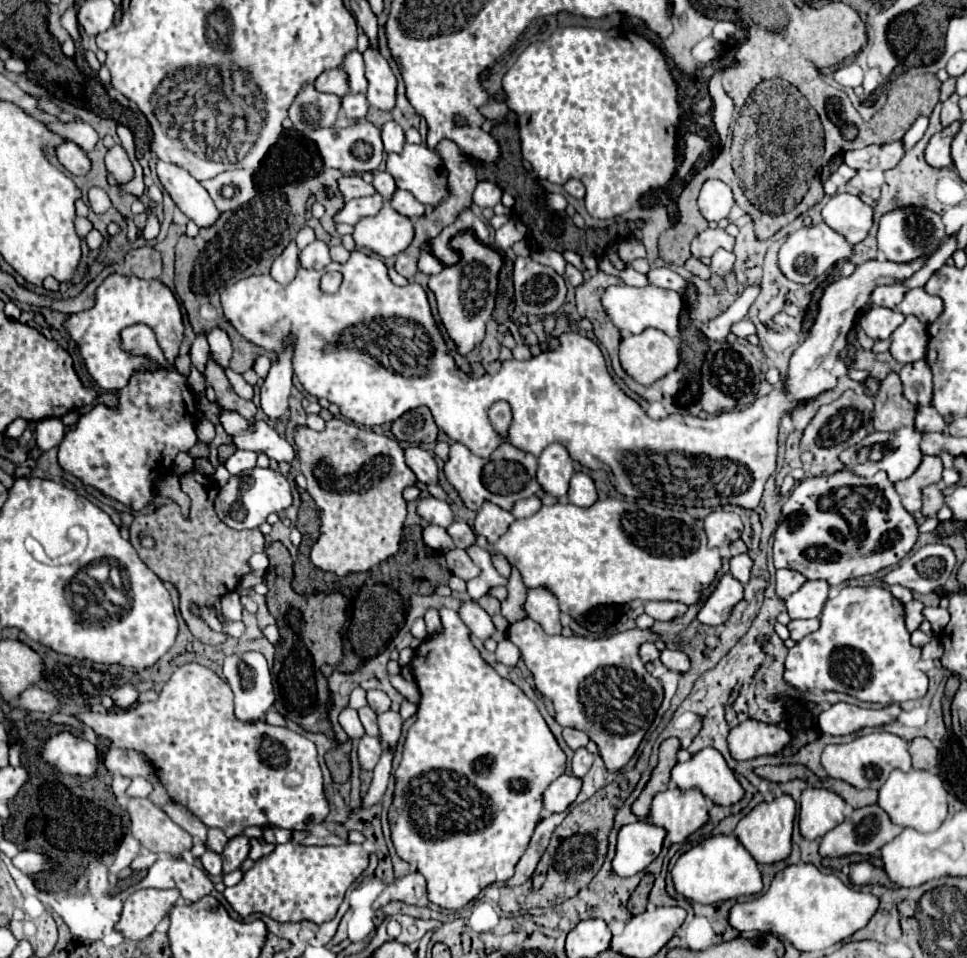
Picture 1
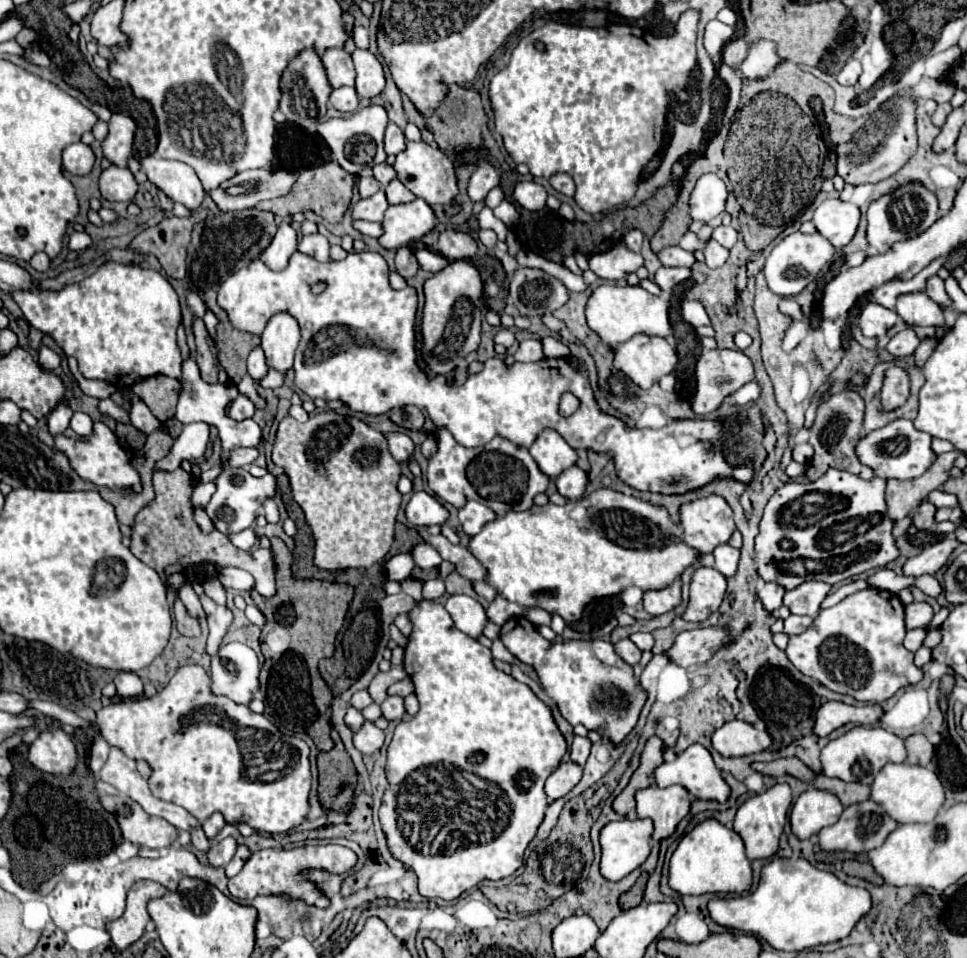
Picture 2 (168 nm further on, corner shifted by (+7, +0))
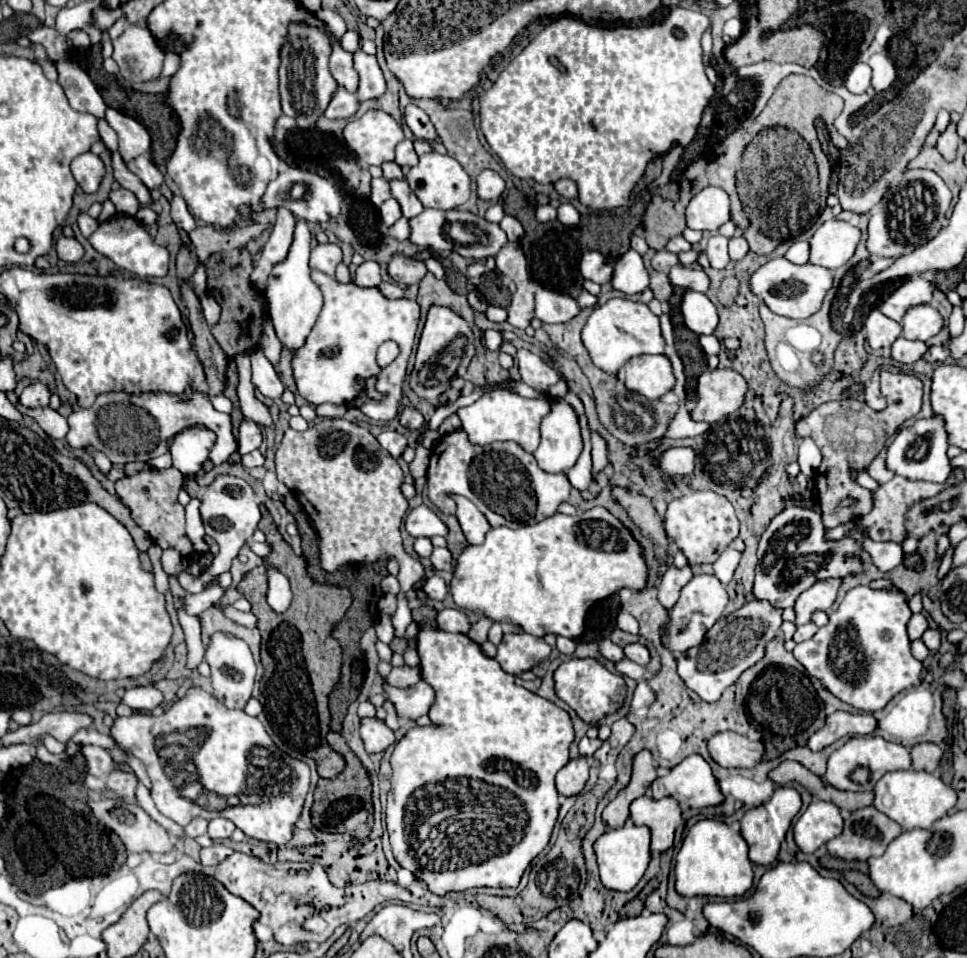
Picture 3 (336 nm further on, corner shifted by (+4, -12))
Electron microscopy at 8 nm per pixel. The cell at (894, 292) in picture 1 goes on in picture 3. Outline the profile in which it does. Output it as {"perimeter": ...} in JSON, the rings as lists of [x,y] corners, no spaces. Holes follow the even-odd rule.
{"perimeter":[[[922,277],[908,279],[894,293],[890,293],[890,297],[880,305],[880,311],[894,321],[902,321],[902,317],[910,307],[930,303],[932,291],[934,291],[934,285],[930,281]]]}

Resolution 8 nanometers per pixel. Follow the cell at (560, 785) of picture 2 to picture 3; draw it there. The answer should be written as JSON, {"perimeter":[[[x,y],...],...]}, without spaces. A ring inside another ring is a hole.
{"perimeter":[[[584,755],[570,759],[556,775],[558,793],[564,797],[578,795],[586,781],[588,781],[588,761]]]}

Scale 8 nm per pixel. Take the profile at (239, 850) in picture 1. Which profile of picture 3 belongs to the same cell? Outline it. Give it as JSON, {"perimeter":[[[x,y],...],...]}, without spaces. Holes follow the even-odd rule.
{"perimeter":[[[224,843],[210,845],[210,847],[204,847],[200,851],[200,861],[202,861],[202,865],[216,865],[218,861],[224,861],[230,853],[234,853],[234,849],[224,845]]]}

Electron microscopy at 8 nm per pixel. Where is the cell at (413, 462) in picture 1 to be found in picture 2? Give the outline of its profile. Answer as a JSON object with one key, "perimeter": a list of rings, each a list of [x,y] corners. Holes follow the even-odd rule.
{"perimeter":[[[389,433],[387,435],[389,441],[389,451],[391,455],[399,461],[399,463],[409,463],[409,459],[415,453],[415,445],[413,441],[405,435],[405,433]]]}

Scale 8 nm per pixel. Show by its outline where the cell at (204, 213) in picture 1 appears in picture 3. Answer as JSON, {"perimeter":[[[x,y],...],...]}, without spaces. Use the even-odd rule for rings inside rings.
{"perimeter":[[[136,157],[136,159],[128,161],[126,167],[128,167],[134,175],[138,175],[138,179],[140,179],[148,189],[156,189],[156,187],[160,187],[160,185],[164,183],[162,173],[160,173],[160,171],[156,169],[156,165],[154,165],[150,159],[146,159],[146,157]]]}

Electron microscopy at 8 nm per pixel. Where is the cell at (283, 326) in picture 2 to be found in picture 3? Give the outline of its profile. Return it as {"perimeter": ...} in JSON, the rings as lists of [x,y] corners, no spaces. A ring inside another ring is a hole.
{"perimeter":[[[298,221],[288,257],[284,261],[280,261],[278,265],[274,265],[270,279],[268,279],[268,289],[264,293],[264,297],[268,301],[268,313],[274,321],[276,335],[280,337],[282,345],[286,345],[290,351],[296,351],[304,345],[306,335],[314,327],[318,313],[322,309],[322,293],[316,287],[316,283],[310,279],[310,267],[308,267],[310,241],[312,241],[312,235],[310,235],[308,223]]]}

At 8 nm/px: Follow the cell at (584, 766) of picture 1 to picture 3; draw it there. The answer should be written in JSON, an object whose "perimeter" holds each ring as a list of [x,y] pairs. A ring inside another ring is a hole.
{"perimeter":[[[582,737],[580,739],[580,755],[586,755],[586,757],[592,757],[592,753],[596,749],[600,749],[602,741],[596,737],[596,739],[588,739],[588,737]]]}

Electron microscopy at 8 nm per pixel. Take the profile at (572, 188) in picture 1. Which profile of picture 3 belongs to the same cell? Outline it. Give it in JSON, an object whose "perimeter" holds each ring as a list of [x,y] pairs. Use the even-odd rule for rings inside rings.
{"perimeter":[[[558,179],[554,183],[556,191],[564,197],[564,199],[576,199],[578,197],[578,191],[576,191],[576,183],[572,179]]]}

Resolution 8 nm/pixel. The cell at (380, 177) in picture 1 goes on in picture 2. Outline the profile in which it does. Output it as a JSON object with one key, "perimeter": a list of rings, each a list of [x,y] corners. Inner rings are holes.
{"perimeter":[[[385,163],[375,165],[375,167],[373,167],[373,177],[375,177],[383,187],[387,187],[389,181],[395,179],[395,169],[391,169],[391,165],[385,165]]]}

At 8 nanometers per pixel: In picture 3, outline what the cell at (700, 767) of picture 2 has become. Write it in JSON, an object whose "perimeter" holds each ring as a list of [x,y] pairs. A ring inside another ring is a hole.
{"perimeter":[[[690,755],[680,761],[668,775],[658,777],[650,789],[654,799],[674,797],[686,807],[710,807],[724,801],[710,765],[700,755]]]}

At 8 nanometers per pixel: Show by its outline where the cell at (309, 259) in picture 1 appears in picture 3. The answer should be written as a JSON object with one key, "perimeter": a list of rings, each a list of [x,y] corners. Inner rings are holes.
{"perimeter":[[[324,243],[316,245],[310,255],[310,267],[318,269],[326,275],[334,275],[336,265],[342,261],[342,249],[334,243]]]}

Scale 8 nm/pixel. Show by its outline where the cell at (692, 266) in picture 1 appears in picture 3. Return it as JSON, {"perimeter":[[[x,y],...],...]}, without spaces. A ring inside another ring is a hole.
{"perimeter":[[[656,251],[652,257],[652,267],[656,271],[670,271],[674,265],[678,265],[678,257],[670,251]]]}

